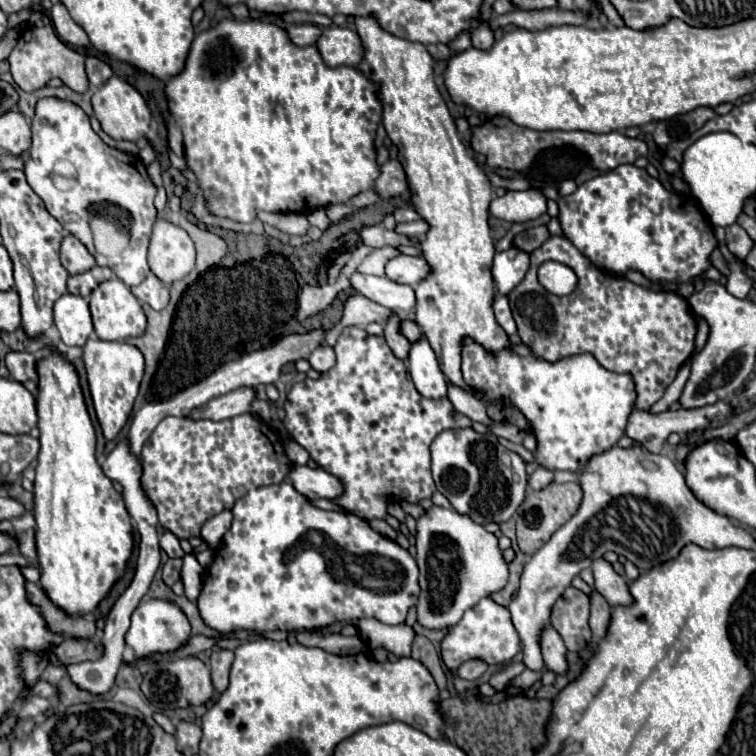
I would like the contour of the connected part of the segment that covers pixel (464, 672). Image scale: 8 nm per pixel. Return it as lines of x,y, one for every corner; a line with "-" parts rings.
469,660
469,662
463,662
459,668
457,668
457,676
463,678
463,680
471,680
475,682
477,678
481,678
481,674
487,670
487,664
483,664
481,660

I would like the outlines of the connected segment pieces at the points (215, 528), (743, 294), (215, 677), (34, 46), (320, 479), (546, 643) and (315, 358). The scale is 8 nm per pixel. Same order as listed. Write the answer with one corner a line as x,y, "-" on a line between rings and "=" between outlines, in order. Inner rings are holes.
225,510
225,512
219,512
217,516
209,518
201,530
201,536
203,540
209,544
211,550
215,550
223,538
223,534
229,530
231,526
231,520
233,520
233,514
231,510
=
725,246
721,248
721,252
723,252
725,260
729,262
729,270
731,270
729,280
727,280
727,290
737,298
747,298
747,294
753,286
753,280
749,280
749,276
745,276
745,266
739,260
735,260
735,256
=
215,650
211,654
211,680
217,692
225,692
229,686
229,670
233,664
231,650
=
29,26
19,36
17,46
13,48
9,56
9,64
11,64
11,74
15,84
25,92
35,92
53,78
61,78
63,84
75,92
87,92
89,88
89,80
85,74
85,56
81,56
79,52
69,48
65,42
61,42
53,26
43,26
43,28
=
293,466
289,472
289,480
297,492
303,496
315,500
315,498
335,498
343,492
341,482
331,476
329,472
323,472
319,468
309,466
=
545,628
541,636
541,652
545,658
547,670
555,674
565,674
569,670
567,662
567,648
561,640
561,636
553,628
=
319,346
317,350
313,350
313,354
309,356
309,364
317,370
317,372
327,372
329,368
333,368
335,364
335,352
331,346

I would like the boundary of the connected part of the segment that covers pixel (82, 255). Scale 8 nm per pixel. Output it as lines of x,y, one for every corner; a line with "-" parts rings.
67,234
63,238
61,244
61,262
65,266
65,270
73,276
73,274
81,274
87,272
89,268
95,266
95,258
87,252
87,248
71,234

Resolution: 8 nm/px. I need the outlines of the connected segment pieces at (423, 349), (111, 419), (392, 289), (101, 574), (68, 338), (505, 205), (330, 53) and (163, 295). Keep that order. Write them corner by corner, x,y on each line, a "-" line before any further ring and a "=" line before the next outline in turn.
421,338
419,342
411,344
411,354
407,360
411,380
417,388
417,392
425,398
443,398
447,396
447,382
439,368
439,362
435,358
435,352
431,350
427,338
=
95,336
87,340
83,346
87,380
91,388
91,398
95,404
95,412
107,440
113,440
121,428
127,424
129,414
133,410
135,396
139,392
139,382
143,378
143,356
141,352
127,342
103,342
=
355,272
351,276
351,286
367,296
369,300
385,306
385,308
391,308
399,314
407,314
415,308
415,292
411,286
407,284
397,284
389,278
379,278
379,276
367,276
367,274
361,274
361,272
=
55,346
49,348
49,354
39,358
37,360
37,416
39,416
39,442
41,442
41,450
39,450
39,456
37,456
37,476
35,476
35,520
37,520
37,532
35,532
35,538
37,538
37,554
39,554
39,564
41,564
41,586
47,590
49,598
61,606
63,610
67,610
69,614
87,614
91,610
97,608
97,604
107,596
107,592
111,590
111,586
115,584
115,580
125,572
125,564
133,552
133,528
131,528
131,520
129,520
129,512
125,508
125,502
121,498
121,494
113,488
111,480
103,474
101,466
97,464
95,460
95,428
91,424
91,418
89,418
89,412
87,412
87,406
85,406
85,398
83,398
83,390
79,386
79,374
75,370
75,366
59,354
59,350
=
63,294
55,302
55,324
61,332
61,340
67,346
83,346
93,334
91,312
87,300
73,294
=
539,190
507,192
489,204
491,216
505,222
527,222
547,212
547,198
=
329,26
317,40
317,48
327,66
359,66
363,60
363,44
355,30
=
149,274
141,284
133,286
131,292
137,300
149,304
153,310
163,310
169,304
169,290
155,274

